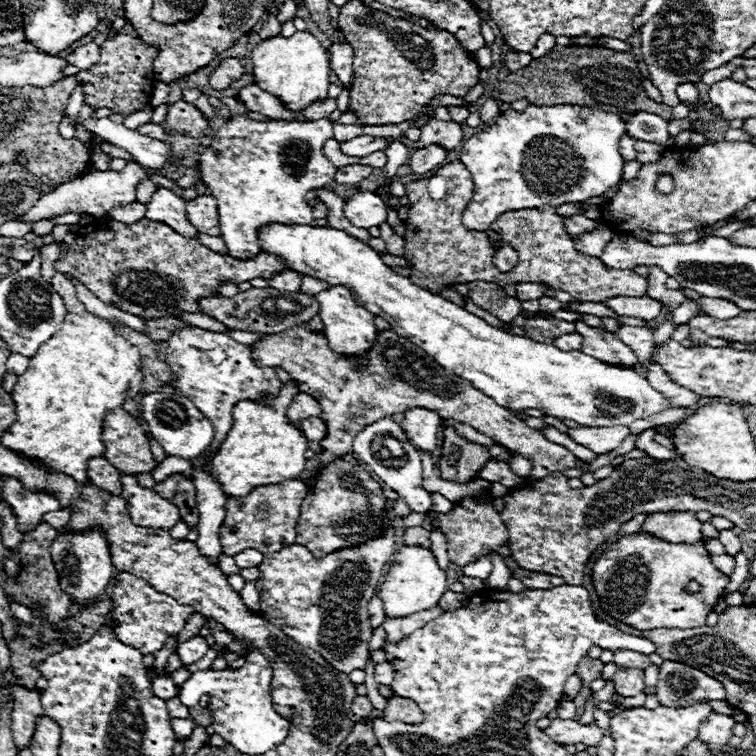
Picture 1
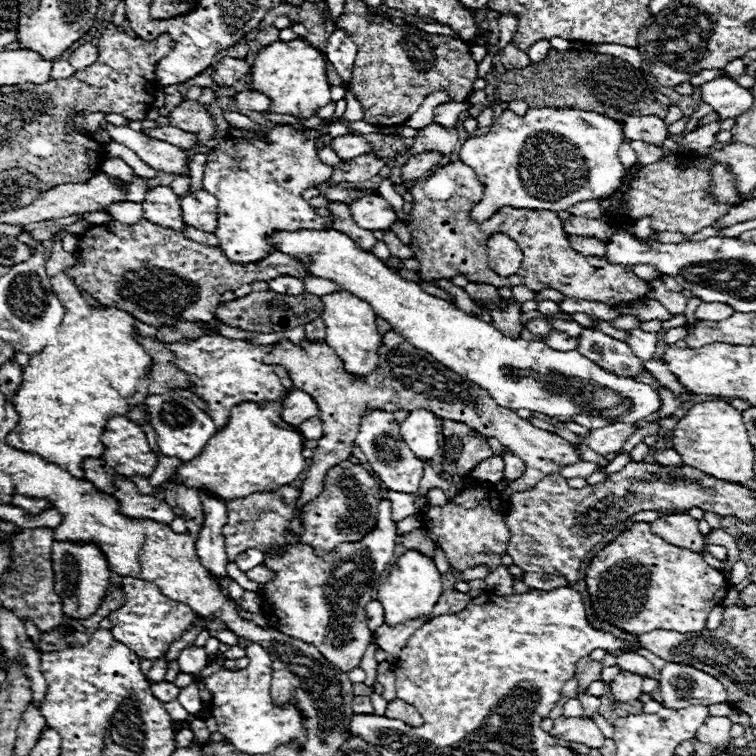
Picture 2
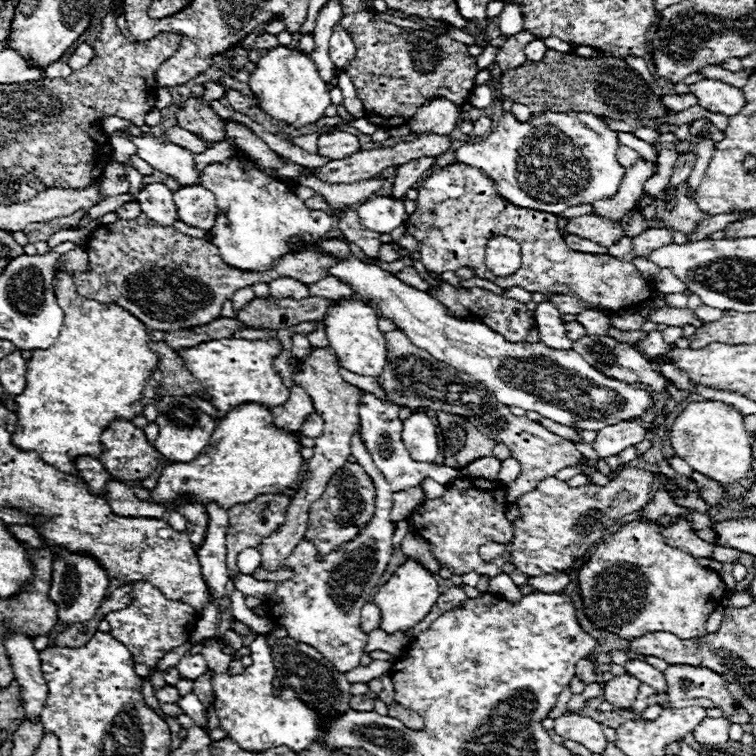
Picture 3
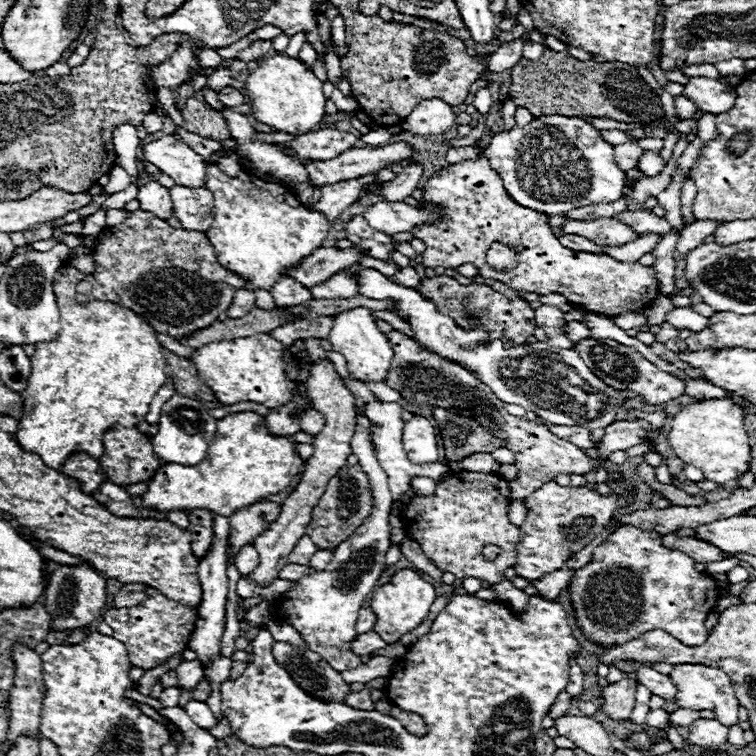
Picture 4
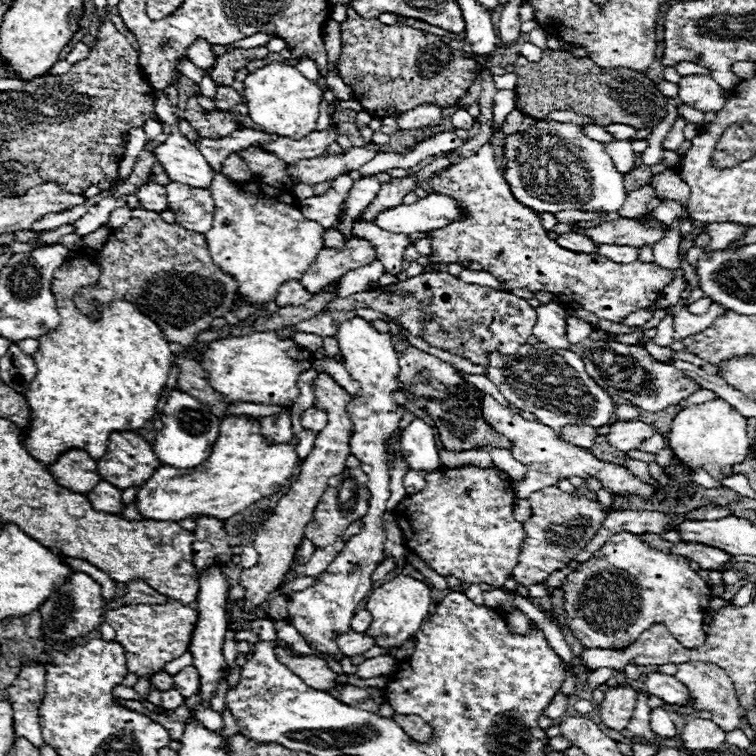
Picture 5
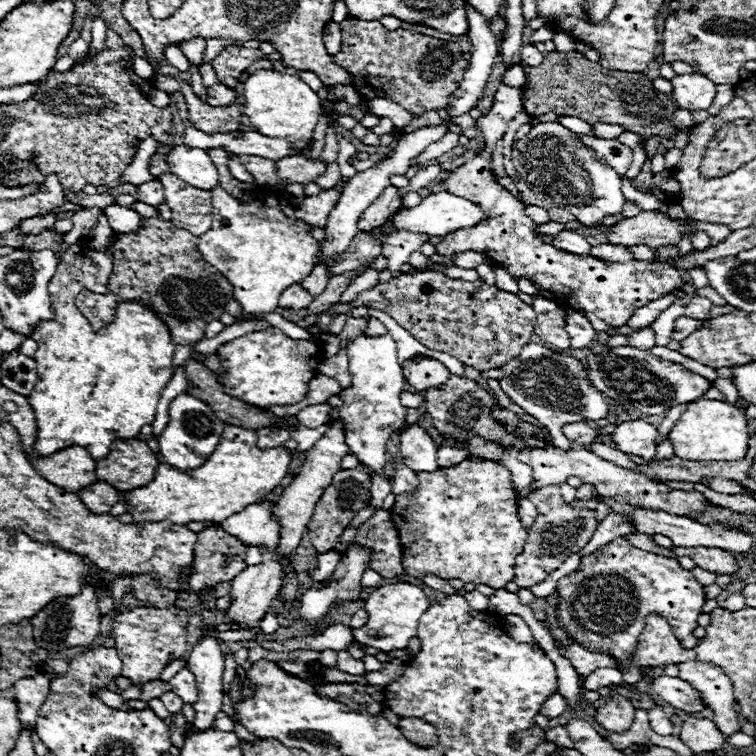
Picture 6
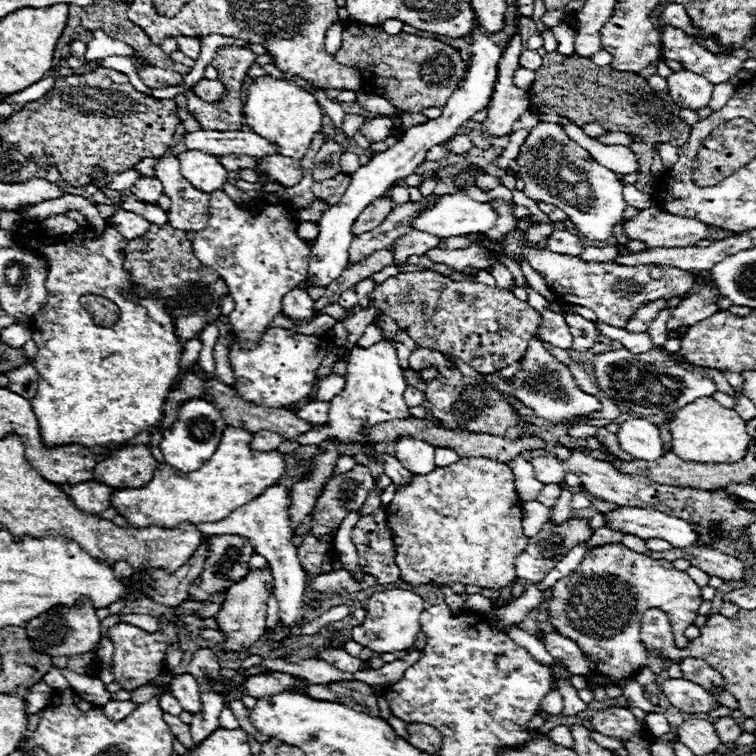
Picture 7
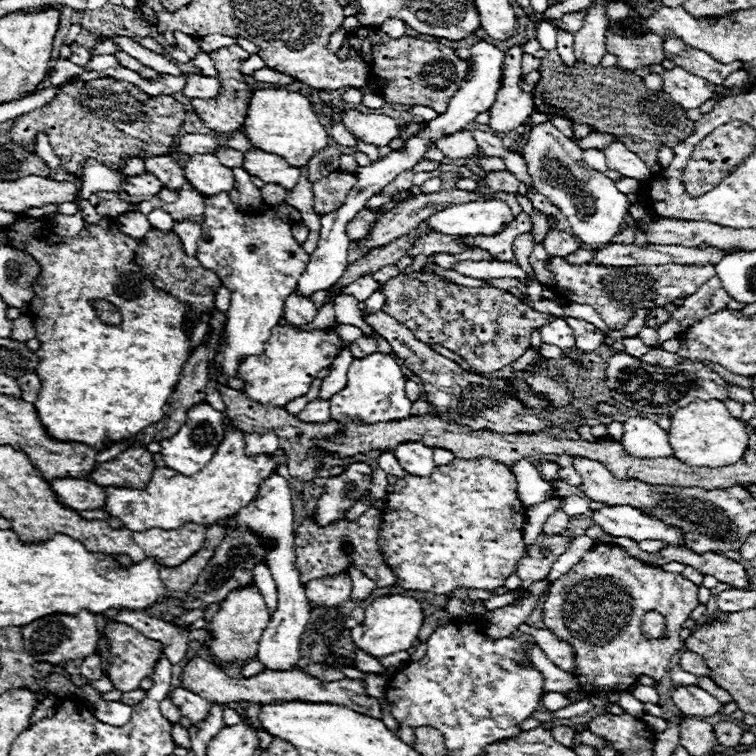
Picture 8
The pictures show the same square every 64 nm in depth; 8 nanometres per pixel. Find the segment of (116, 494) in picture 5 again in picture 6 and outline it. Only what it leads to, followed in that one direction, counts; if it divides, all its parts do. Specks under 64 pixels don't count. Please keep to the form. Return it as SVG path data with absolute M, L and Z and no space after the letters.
M94 482L92 486L78 490L76 496L84 502L90 512L96 514L106 514L116 504L116 488L106 482Z

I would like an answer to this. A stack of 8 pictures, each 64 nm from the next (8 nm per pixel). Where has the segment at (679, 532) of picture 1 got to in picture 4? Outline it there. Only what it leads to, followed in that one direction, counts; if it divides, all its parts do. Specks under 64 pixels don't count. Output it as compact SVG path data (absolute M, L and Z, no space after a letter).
M666 534L666 536L662 536L662 546L670 548L670 550L680 550L680 552L692 556L696 562L702 562L702 564L724 560L720 548L716 548L716 546L712 546L708 542L696 540L692 536L688 536L688 538L676 538L674 534Z

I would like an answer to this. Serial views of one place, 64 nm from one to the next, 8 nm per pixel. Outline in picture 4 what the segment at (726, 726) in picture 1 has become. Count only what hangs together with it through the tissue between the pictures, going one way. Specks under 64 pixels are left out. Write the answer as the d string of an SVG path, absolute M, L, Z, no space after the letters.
M696 720L688 728L688 742L700 748L710 748L724 744L728 738L728 728L722 726L718 720Z

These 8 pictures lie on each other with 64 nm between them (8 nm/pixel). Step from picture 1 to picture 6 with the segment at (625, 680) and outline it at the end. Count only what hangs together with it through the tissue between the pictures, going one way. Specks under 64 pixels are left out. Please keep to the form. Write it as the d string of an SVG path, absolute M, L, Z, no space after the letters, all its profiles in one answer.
M614 694L612 700L608 700L602 708L596 710L596 722L606 732L616 732L616 734L626 732L634 722L632 700L626 700L622 696Z

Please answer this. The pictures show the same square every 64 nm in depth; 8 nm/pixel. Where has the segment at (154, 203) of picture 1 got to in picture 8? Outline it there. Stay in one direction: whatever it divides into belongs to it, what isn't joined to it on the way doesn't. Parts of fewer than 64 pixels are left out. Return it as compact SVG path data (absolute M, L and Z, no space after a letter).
M150 172L128 176L128 180L122 184L122 192L130 196L156 196L160 190L162 182Z

